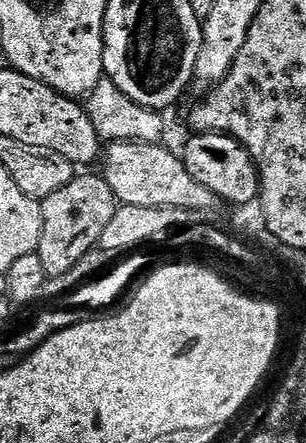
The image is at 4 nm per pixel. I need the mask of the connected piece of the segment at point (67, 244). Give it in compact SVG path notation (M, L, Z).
M76 175L61 187L61 191L53 191L53 195L46 197L41 204L43 222L38 255L41 263L45 263L48 278L65 275L86 252L98 246L101 231L105 231L117 208L113 191L109 191L109 183L102 175Z

